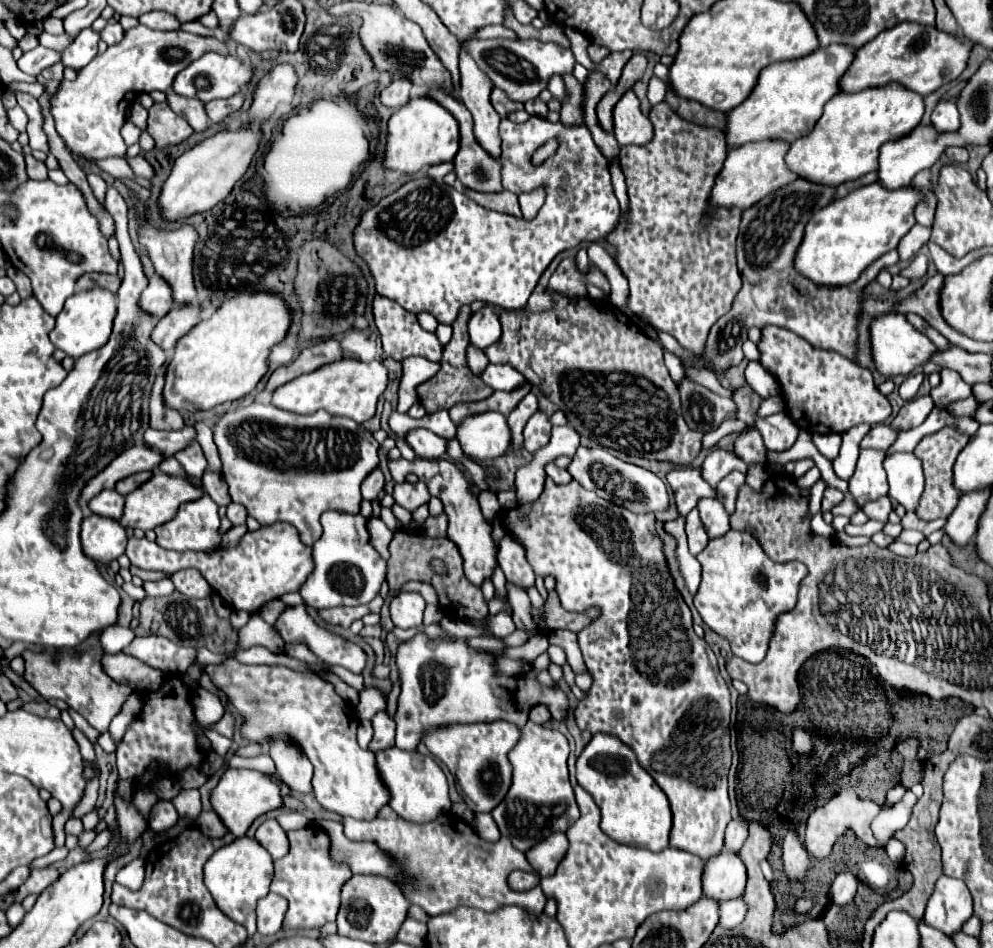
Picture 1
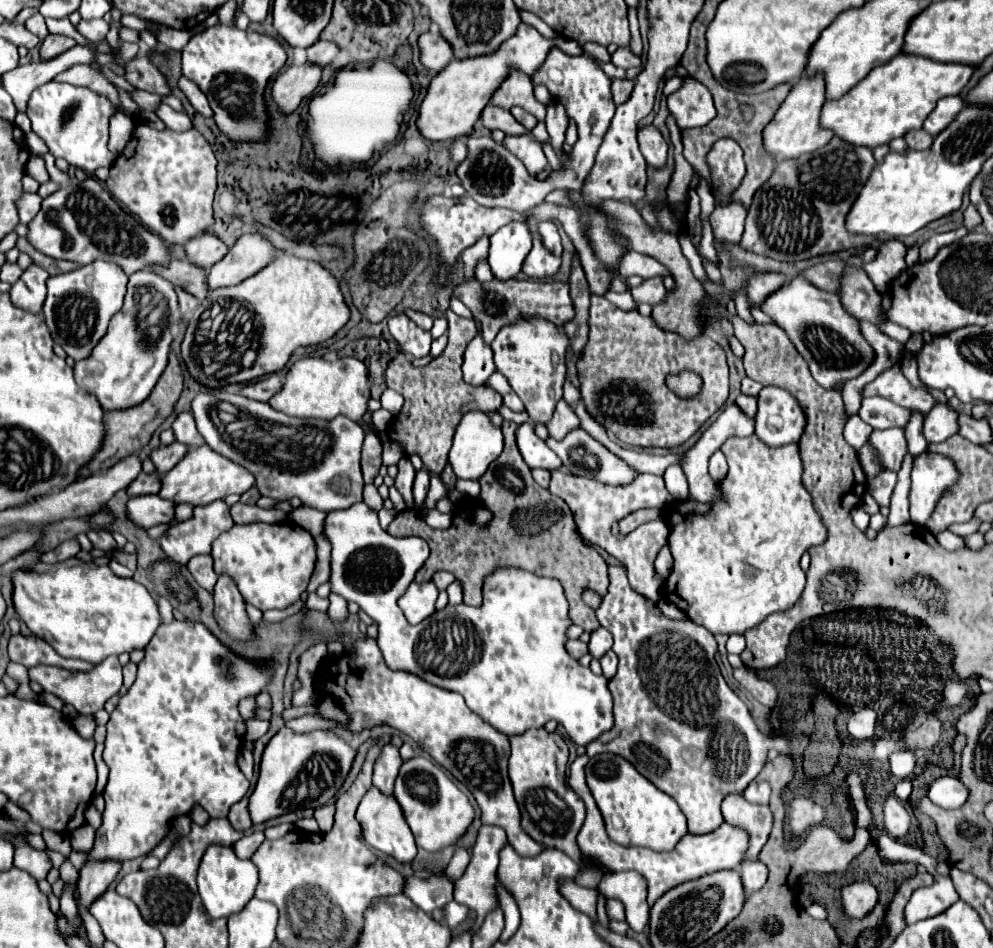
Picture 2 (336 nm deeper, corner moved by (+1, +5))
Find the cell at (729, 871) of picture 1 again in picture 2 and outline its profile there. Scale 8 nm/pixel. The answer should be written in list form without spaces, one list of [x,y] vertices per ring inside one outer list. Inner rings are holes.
[[[728,796],[722,802],[722,816],[724,822],[736,824],[736,828],[744,828],[748,832],[748,852],[744,854],[744,860],[756,860],[772,828],[770,808],[748,804],[744,796]]]

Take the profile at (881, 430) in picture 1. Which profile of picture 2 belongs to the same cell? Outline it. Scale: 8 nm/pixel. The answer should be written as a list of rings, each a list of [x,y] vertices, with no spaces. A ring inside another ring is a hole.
[[[936,406],[932,412],[924,416],[924,438],[928,442],[942,442],[948,436],[956,434],[956,420],[958,412],[946,408],[946,406]]]

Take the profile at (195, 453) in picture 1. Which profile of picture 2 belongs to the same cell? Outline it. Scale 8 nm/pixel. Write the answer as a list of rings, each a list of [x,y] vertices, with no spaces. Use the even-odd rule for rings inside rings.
[[[180,412],[172,424],[172,430],[174,430],[176,440],[186,446],[202,446],[204,444],[204,438],[196,432],[196,424],[194,424],[190,412]]]

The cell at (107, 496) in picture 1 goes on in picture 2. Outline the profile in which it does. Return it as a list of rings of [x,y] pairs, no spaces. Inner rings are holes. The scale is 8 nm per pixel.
[[[140,474],[128,488],[128,496],[144,496],[144,494],[158,494],[160,478],[156,474]]]

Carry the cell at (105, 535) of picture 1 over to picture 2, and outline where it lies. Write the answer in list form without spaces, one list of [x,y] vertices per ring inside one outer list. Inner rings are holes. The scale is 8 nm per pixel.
[[[156,494],[148,496],[136,496],[130,498],[126,504],[126,514],[132,518],[132,524],[138,528],[150,528],[156,524],[166,524],[172,522],[174,518],[174,504],[168,500],[162,500]]]

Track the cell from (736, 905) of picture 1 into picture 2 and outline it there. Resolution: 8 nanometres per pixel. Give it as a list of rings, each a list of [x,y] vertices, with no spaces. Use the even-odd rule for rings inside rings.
[[[756,860],[756,862],[742,862],[742,868],[740,868],[740,876],[742,876],[742,884],[744,884],[744,892],[746,896],[760,890],[768,878],[768,870],[766,866]]]

